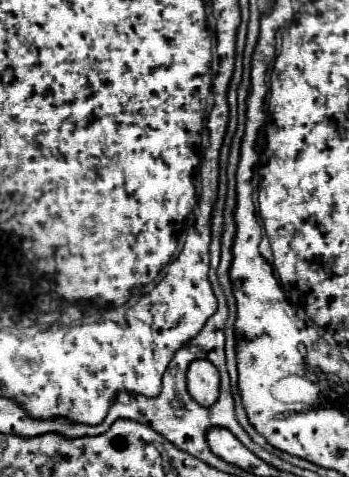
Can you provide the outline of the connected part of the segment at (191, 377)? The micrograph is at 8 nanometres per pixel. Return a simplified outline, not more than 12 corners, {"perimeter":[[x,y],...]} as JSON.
{"perimeter":[[208,360],[188,368],[188,394],[204,408],[218,400],[220,376]]}

